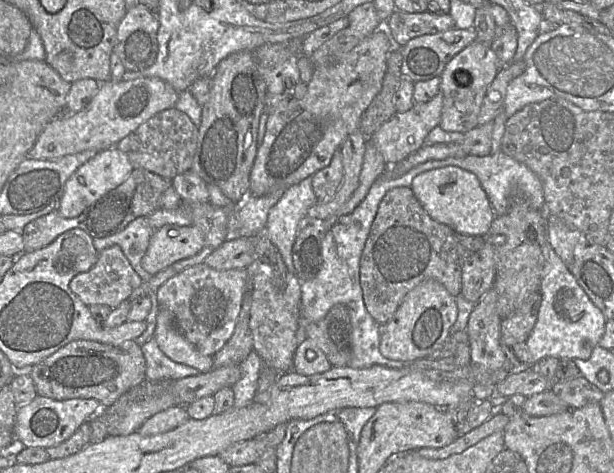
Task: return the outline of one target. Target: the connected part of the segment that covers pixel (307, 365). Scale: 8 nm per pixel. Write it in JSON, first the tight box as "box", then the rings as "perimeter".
{"box":[291,338,331,376],"perimeter":[[[306,338],[297,345],[291,371],[310,376],[326,372],[331,367],[325,354],[311,339]]]}

